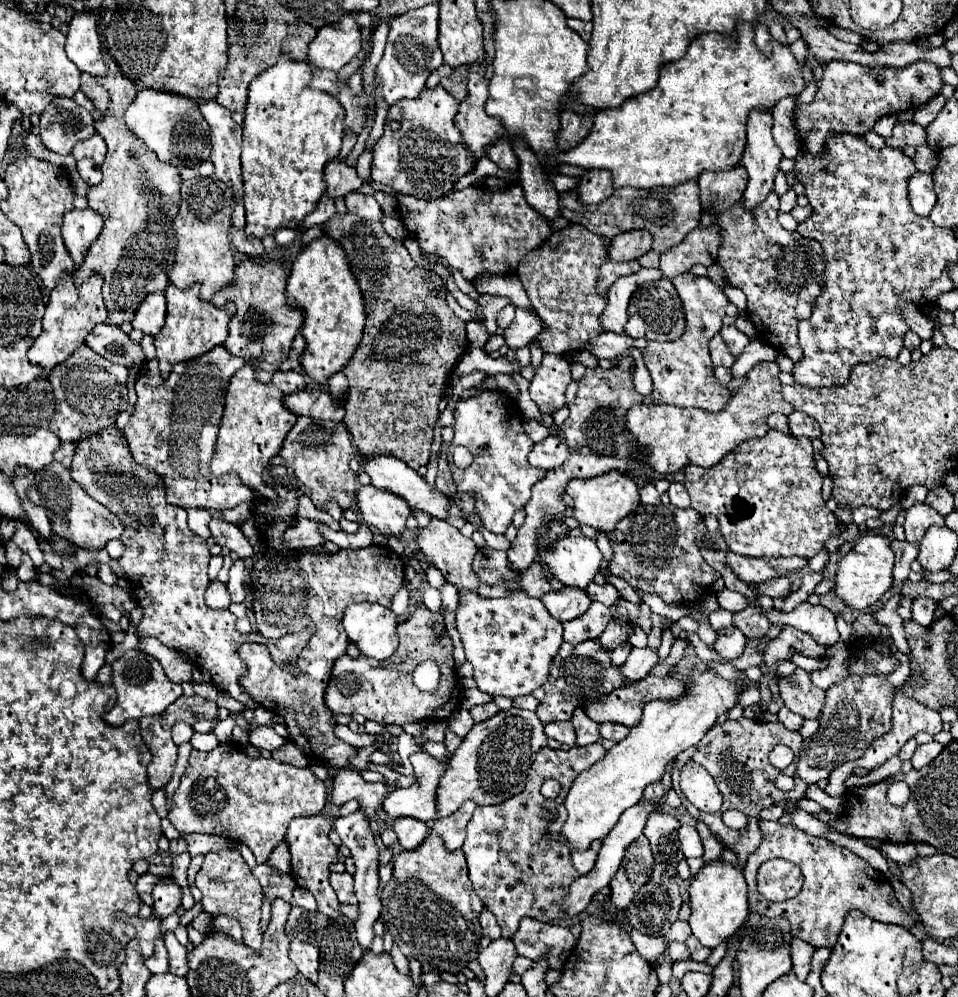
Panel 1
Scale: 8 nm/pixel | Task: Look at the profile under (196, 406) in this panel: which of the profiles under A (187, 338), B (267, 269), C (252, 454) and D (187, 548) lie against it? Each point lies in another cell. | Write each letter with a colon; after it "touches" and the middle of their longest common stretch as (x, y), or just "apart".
A: touches (188, 359)
B: touches (233, 353)
C: touches (217, 437)
D: touches (153, 471)

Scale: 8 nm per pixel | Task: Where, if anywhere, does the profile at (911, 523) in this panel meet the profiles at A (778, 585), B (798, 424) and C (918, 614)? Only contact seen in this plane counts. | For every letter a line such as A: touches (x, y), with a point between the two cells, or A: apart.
A: apart
B: apart
C: apart

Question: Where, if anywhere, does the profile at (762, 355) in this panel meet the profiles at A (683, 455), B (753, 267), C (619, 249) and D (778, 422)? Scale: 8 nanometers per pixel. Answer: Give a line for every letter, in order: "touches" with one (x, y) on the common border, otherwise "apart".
A: touches (758, 363)
B: touches (768, 344)
C: apart
D: apart

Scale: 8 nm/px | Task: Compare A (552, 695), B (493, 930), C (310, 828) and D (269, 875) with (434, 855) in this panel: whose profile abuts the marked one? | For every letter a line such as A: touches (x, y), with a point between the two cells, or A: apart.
A: apart
B: touches (479, 921)
C: apart
D: apart

